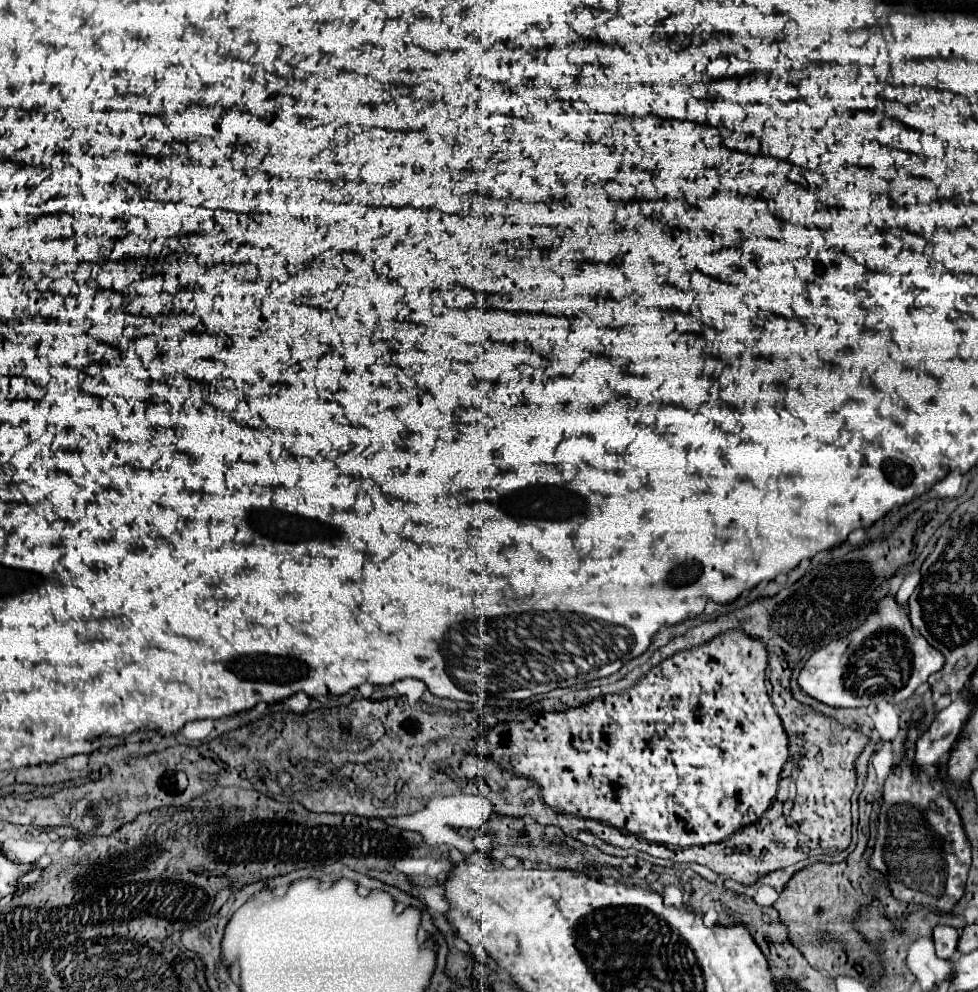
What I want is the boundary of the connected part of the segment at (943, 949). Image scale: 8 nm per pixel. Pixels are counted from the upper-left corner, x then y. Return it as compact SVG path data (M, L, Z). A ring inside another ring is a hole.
M936 924L932 930L932 940L934 940L934 948L936 948L936 956L948 960L954 952L956 952L956 944L958 944L958 932L952 926L946 924Z

